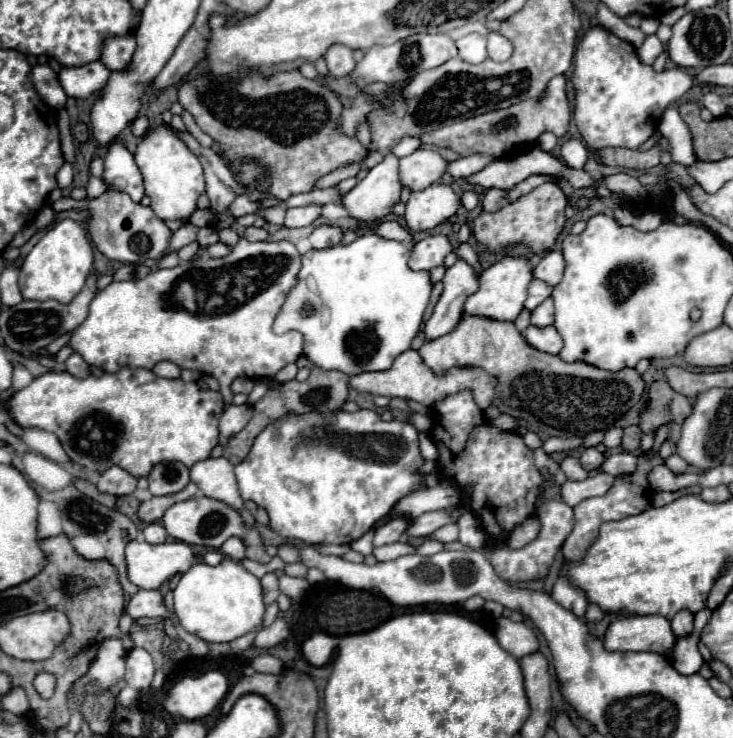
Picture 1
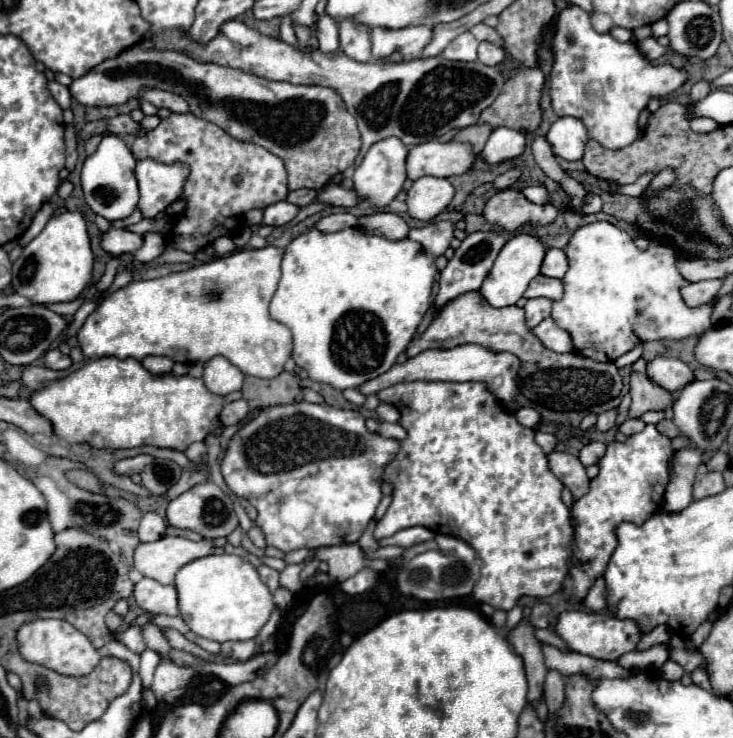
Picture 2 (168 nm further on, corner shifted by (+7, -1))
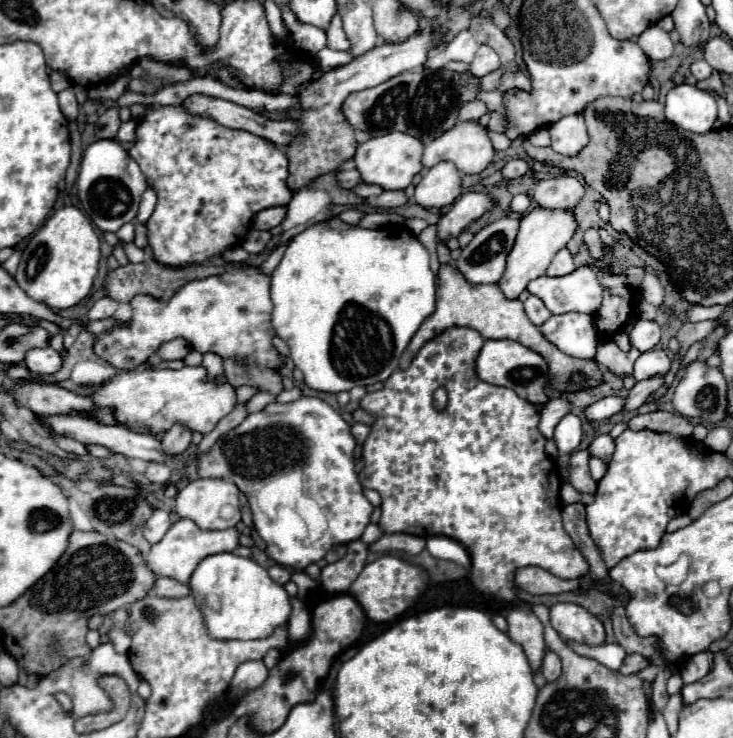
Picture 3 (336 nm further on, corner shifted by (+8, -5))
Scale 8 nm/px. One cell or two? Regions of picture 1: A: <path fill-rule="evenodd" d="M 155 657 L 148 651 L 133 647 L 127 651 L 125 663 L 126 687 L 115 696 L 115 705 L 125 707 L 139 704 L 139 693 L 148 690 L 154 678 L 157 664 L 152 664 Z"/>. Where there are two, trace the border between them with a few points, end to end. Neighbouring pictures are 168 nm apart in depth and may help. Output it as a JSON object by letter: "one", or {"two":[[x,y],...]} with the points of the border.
{"A":"one"}

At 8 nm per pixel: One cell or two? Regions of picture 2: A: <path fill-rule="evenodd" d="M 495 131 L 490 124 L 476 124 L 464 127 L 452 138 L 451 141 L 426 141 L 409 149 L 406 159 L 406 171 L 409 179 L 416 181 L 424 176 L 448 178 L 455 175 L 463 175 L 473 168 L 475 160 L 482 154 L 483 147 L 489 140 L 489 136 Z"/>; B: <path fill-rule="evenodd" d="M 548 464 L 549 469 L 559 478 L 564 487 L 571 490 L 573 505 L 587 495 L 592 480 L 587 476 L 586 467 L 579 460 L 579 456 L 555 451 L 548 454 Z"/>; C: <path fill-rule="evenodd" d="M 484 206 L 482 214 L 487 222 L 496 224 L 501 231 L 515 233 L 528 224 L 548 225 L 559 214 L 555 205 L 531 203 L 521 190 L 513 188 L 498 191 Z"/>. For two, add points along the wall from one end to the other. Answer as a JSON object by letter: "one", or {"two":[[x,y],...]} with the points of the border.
{"A":{"two":[[452,140],[468,142],[479,155]]},"B":"one","C":"one"}

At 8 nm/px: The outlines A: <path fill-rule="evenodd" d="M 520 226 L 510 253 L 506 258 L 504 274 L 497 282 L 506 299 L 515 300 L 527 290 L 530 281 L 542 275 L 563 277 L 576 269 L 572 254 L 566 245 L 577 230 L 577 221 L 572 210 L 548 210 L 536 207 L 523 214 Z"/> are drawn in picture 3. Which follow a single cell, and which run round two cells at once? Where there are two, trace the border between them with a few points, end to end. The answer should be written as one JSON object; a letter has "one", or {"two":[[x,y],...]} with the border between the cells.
{"A":{"two":[[565,248],[560,248],[555,253],[545,273]]}}

